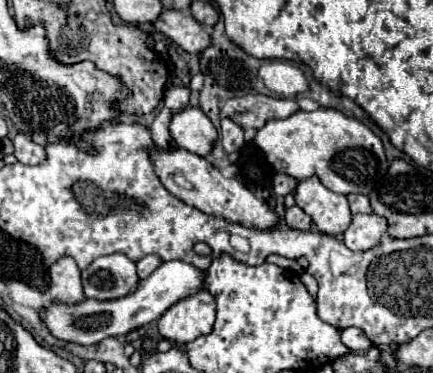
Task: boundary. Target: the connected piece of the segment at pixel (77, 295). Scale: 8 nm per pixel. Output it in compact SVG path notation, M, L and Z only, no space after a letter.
M63 255L55 265L49 267L49 295L61 303L79 303L83 295L81 271L69 255Z

